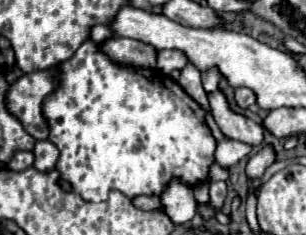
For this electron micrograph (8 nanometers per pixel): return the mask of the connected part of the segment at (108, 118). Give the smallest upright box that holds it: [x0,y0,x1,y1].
[43,40,215,202]

